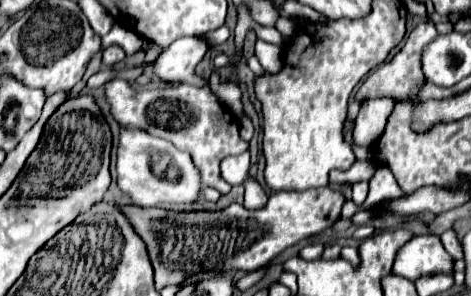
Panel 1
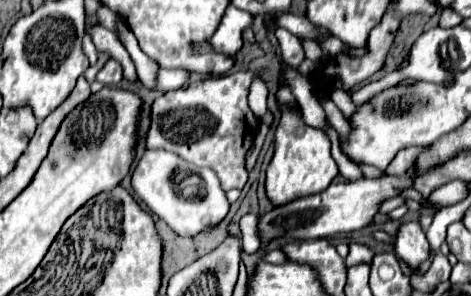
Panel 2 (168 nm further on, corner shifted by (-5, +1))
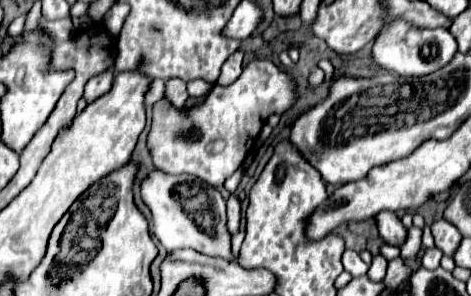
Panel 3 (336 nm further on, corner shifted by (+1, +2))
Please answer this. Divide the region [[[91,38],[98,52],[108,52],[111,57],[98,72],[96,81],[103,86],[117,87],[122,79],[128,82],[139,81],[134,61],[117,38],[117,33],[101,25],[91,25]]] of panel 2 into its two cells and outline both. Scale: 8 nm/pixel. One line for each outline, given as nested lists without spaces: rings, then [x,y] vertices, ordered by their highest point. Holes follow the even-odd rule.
[[[91,25],[91,38],[98,52],[108,52],[114,60],[122,65],[123,79],[128,82],[139,81],[134,61],[128,51],[117,38],[117,33],[112,32],[101,25]]]
[[[110,57],[96,76],[96,81],[103,86],[117,87],[123,79],[122,65]]]

